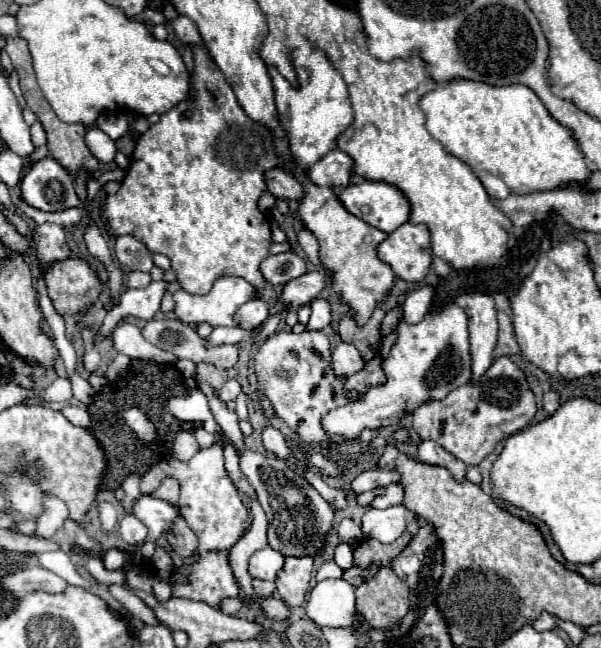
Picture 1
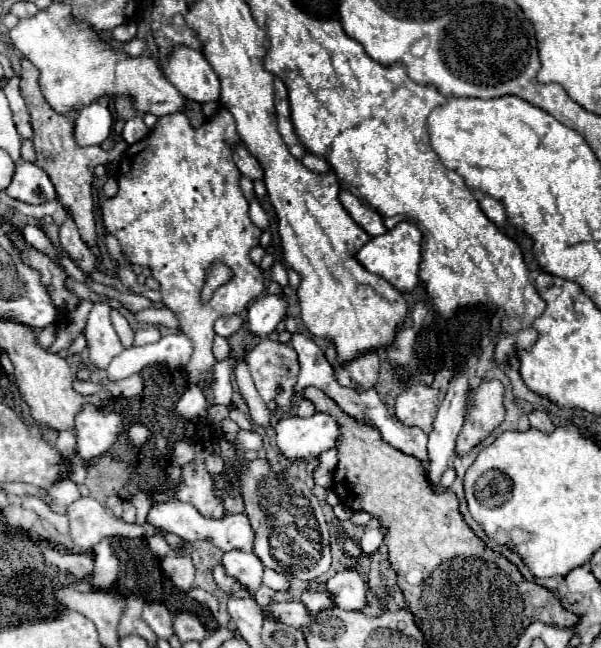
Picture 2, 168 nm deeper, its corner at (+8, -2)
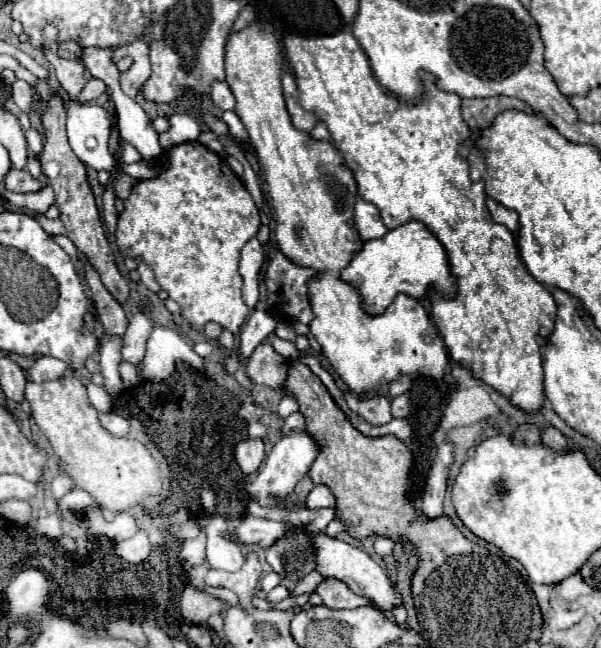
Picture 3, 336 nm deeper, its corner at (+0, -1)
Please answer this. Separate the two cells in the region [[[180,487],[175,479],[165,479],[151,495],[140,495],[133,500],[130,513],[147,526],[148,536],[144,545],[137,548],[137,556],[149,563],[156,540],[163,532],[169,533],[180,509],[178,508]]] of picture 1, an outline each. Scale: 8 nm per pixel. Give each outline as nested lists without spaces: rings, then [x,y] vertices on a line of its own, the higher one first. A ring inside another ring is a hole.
[[[165,479],[151,496],[178,507],[180,487],[175,479]]]
[[[140,495],[139,498],[133,500],[130,513],[148,528],[148,536],[146,536],[144,545],[137,548],[137,556],[141,554],[141,558],[149,563],[156,547],[157,538],[163,532],[171,531],[180,509],[165,500],[153,498],[151,495]]]

